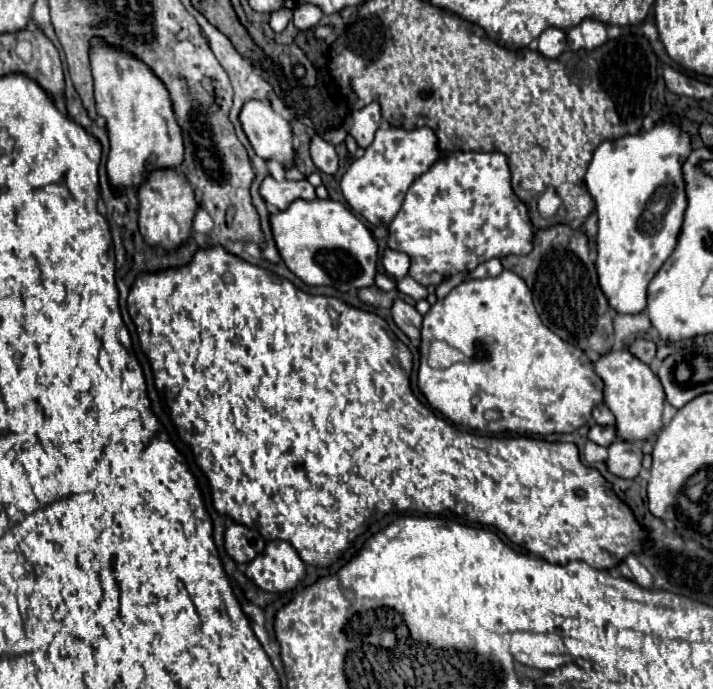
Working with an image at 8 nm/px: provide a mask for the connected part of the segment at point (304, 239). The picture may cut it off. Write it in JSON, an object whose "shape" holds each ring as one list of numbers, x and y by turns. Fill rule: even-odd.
{"shape":[[296,200,288,210,272,214,272,232,286,266,308,286,332,286,338,292,356,292,374,284,378,244,370,230,336,200]]}

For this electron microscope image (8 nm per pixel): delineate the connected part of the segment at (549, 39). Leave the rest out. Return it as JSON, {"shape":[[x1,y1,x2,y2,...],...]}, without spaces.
{"shape":[[548,28,538,38,538,52,546,58,558,58,566,46,566,32,560,28]]}

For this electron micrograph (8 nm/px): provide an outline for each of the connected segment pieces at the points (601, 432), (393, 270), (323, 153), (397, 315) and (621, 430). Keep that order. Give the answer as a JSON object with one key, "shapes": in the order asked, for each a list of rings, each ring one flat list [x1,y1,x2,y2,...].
{"shapes":[[[592,426,588,438,600,446,610,446,616,440,616,430,612,426]],[[386,248,384,258,382,258,382,264,386,268,386,274,398,282,398,280,402,280,408,274,410,258,406,254,402,254,402,252,396,252,396,250]],[[322,136,310,138,310,156,316,168,320,168,326,174,334,174,338,170,338,156,330,142,326,142]],[[396,300,392,306,392,318,396,326,414,342,420,342,420,326,422,326,422,316,418,310,404,300]],[[622,348,602,354,594,364,594,370,604,380,604,402,616,416,618,436,628,442,648,440,656,436,656,432,662,428,662,410,666,396,658,376,650,370,650,366,632,356,628,348]]]}

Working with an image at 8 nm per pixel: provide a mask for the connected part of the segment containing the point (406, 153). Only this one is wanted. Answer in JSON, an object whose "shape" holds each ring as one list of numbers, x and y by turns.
{"shape":[[380,128,374,142,364,150,364,156,356,158,340,180,342,194,350,208,366,218,370,224,390,224,398,214,408,188,418,180,438,158,442,156,438,148,438,138,432,128]]}

